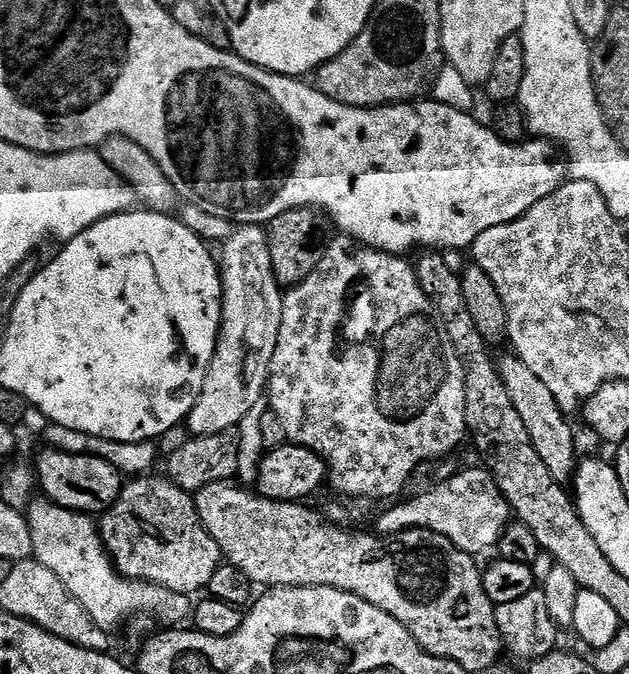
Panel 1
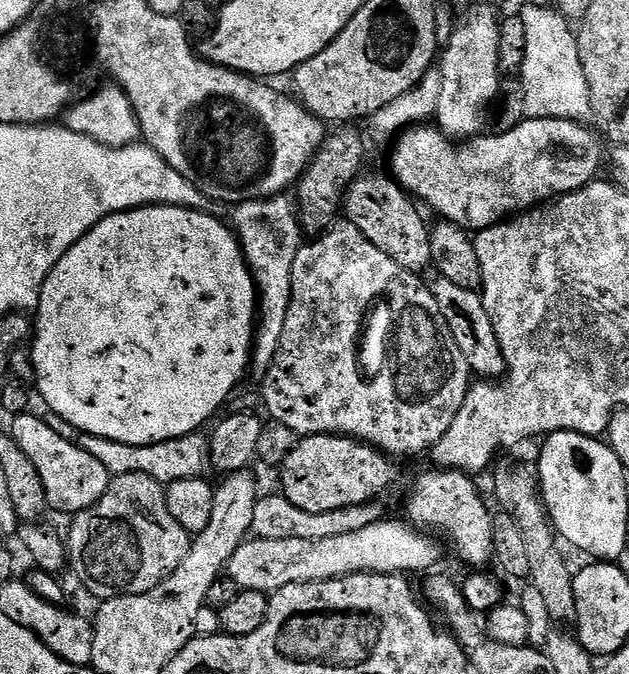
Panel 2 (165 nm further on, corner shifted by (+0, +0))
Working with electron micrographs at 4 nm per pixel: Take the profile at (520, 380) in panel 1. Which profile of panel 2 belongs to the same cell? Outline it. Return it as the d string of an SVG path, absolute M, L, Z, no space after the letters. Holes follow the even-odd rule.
M435 270L429 274L431 275L427 275L426 283L438 303L441 321L454 335L468 368L477 377L501 379L507 373L507 364L501 347L498 346L497 334L494 333L493 323L486 312L483 297L473 289L455 285Z

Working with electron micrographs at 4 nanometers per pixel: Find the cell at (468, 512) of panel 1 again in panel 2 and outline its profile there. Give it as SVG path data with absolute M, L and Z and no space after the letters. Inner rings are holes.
M381 518L361 530L337 537L304 539L247 539L232 555L227 575L243 591L271 594L292 584L336 580L358 572L413 574L431 571L442 558L442 546L433 535L410 525L403 519Z

